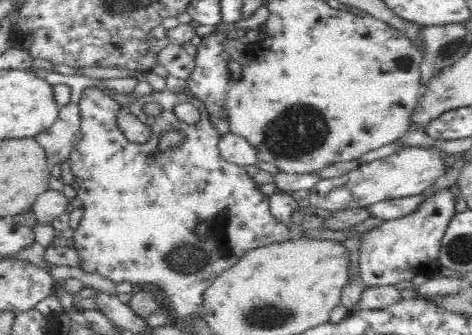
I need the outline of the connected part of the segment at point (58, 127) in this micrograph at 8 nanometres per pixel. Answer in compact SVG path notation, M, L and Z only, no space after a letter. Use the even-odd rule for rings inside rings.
M73 100L60 107L57 120L34 137L45 148L51 166L67 161L81 138L80 110L77 101Z

